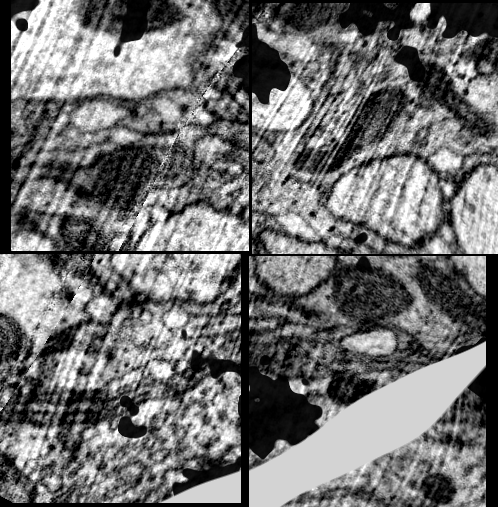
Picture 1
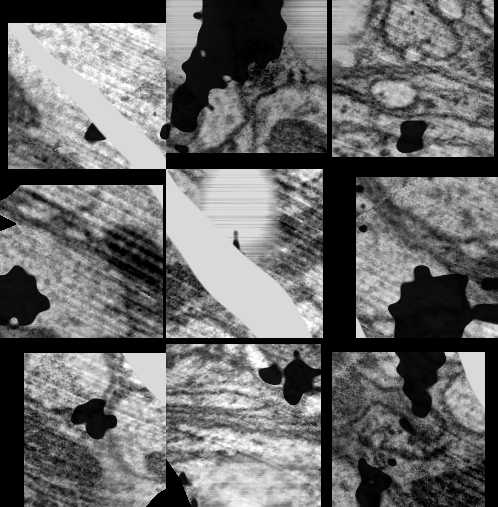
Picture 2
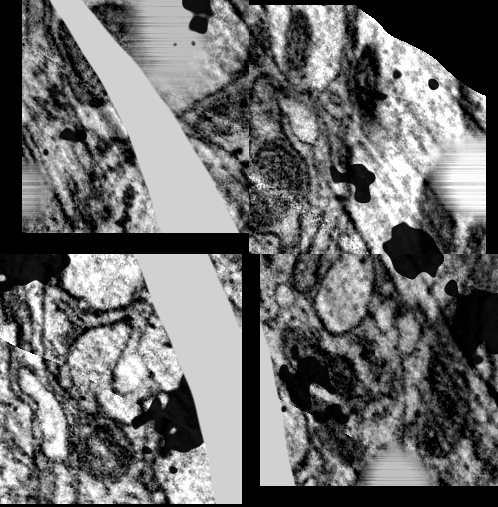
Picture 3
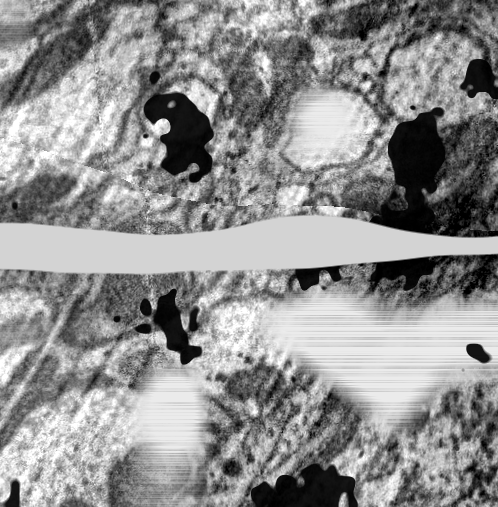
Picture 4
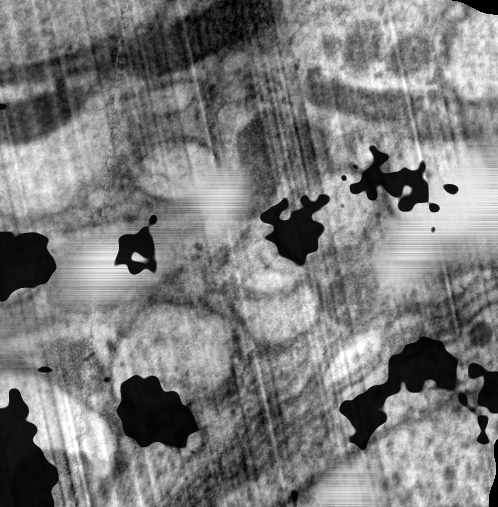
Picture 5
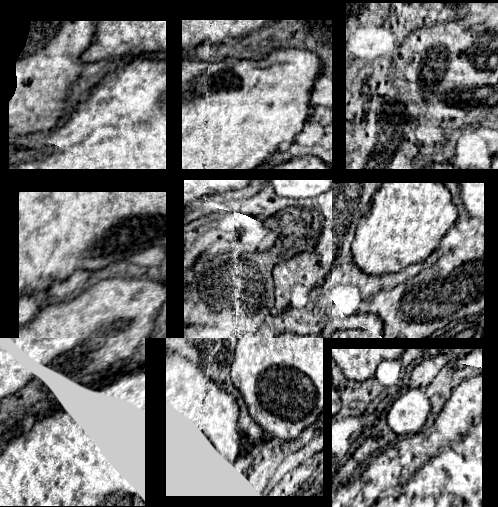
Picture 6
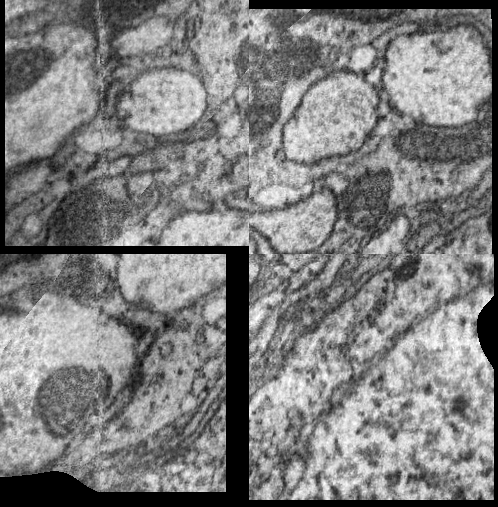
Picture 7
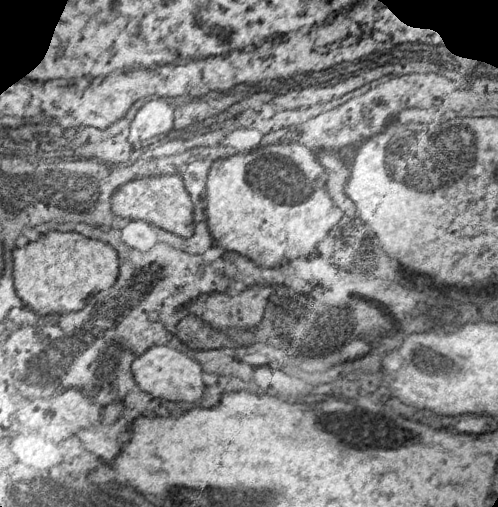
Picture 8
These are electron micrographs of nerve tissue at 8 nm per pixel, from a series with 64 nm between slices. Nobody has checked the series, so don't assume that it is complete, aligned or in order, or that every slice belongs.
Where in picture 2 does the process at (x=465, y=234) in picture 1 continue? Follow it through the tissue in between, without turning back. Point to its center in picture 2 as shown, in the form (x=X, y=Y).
(x=159, y=437)

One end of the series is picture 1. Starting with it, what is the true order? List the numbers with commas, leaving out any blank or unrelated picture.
1, 7, 5, 3, 4, 8, 6, 2

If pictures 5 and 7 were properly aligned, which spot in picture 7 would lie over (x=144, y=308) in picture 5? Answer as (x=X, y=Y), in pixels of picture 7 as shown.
(x=174, y=222)

